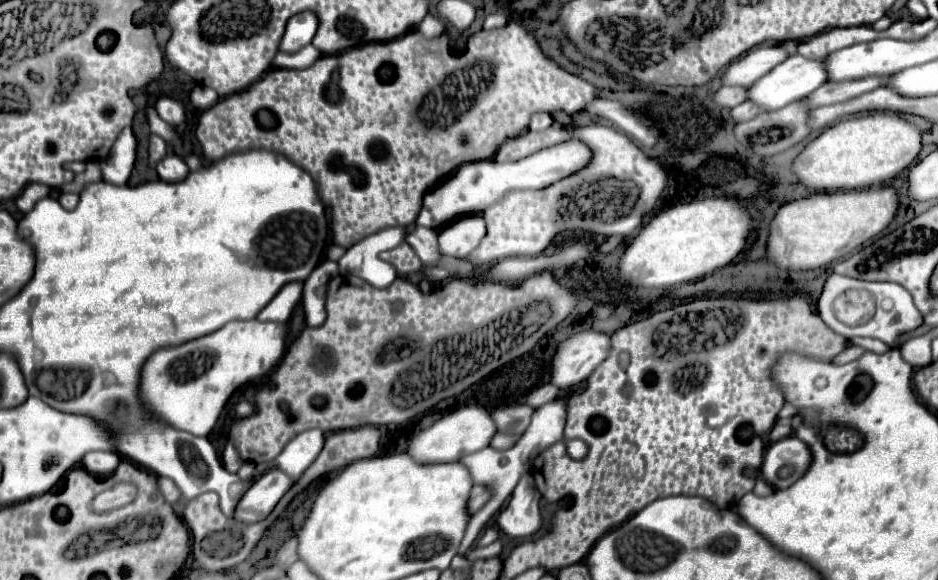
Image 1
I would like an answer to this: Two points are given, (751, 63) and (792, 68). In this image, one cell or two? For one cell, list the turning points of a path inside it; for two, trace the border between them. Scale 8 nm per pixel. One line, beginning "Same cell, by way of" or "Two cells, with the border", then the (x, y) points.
Two cells, with the border (749, 87), (762, 76), (771, 72), (777, 65), (785, 62), (791, 55)

